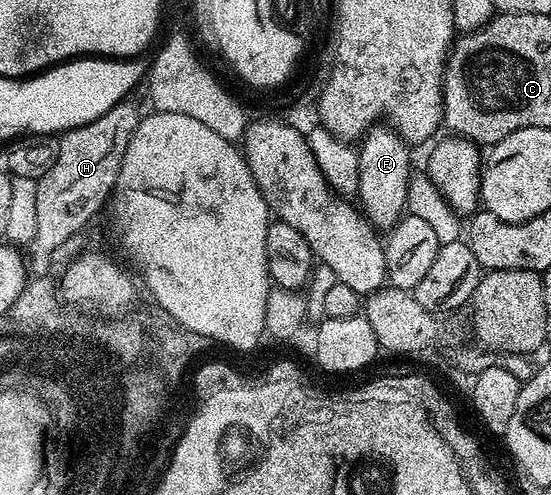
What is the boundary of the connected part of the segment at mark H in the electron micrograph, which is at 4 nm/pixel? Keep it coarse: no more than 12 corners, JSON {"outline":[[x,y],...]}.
{"outline":[[141,111],[62,133],[27,248],[55,258],[115,187]]}

